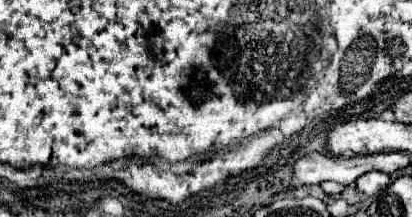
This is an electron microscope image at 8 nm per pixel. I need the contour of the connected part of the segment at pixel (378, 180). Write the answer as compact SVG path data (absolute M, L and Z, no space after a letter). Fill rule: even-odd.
M372 170L372 172L368 172L368 174L364 174L364 176L360 176L360 178L356 180L358 190L362 190L362 192L368 194L368 196L378 194L378 192L384 190L388 184L390 184L390 176L384 174L384 172L378 172L378 170Z

